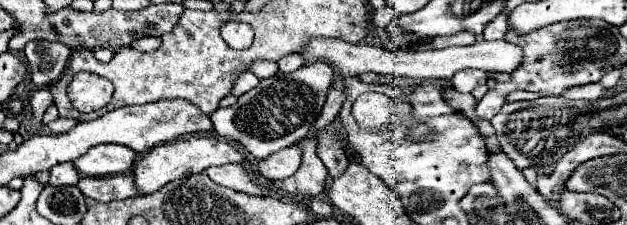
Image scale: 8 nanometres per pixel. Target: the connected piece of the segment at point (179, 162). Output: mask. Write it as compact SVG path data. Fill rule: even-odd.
M188 137L188 139L180 139L174 143L166 143L166 145L158 145L158 147L150 149L148 155L136 163L134 179L136 179L136 187L140 189L140 193L148 195L148 193L158 191L160 187L164 187L170 181L184 179L184 177L194 175L194 173L202 173L204 169L208 169L212 165L242 163L242 161L244 161L244 155L226 139Z

